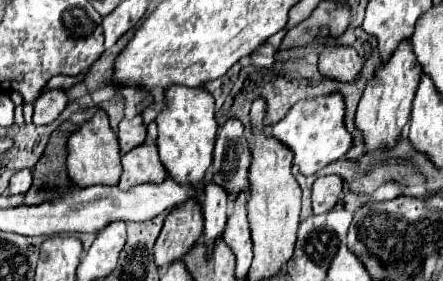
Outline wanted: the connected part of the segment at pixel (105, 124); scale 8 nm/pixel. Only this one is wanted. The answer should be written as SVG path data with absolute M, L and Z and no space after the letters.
M97 108L95 114L83 122L77 132L73 132L67 140L67 174L77 186L93 186L93 184L117 184L121 176L119 162L119 144L117 134L109 126L109 116L103 108Z

